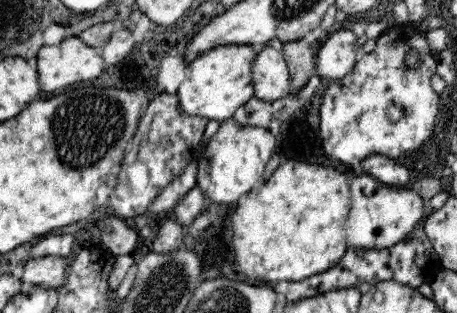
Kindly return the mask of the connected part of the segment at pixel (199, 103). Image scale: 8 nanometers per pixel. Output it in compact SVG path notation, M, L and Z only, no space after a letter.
M215 45L197 55L187 66L185 81L176 94L181 110L191 116L223 122L233 118L235 111L254 97L252 65L259 48L253 45Z

